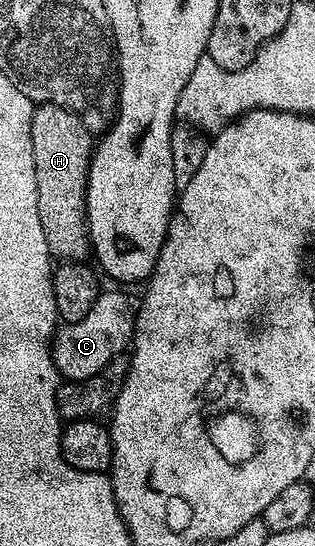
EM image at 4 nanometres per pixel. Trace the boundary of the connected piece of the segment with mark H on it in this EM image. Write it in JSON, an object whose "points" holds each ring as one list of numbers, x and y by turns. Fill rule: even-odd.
{"points":[[42,102,31,116,31,144,35,160,35,184,39,196,39,220,47,236,50,255,66,262,90,257,89,225,85,219,85,185,94,135,84,118,62,106]]}

